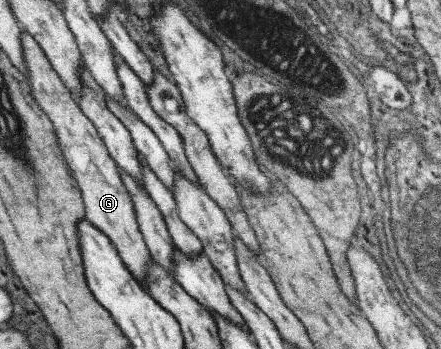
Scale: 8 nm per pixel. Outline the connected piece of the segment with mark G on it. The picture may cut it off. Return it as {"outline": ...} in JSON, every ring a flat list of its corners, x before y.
{"outline":[[22,30,21,45,31,86,31,95,53,124,63,157,66,159,72,176,76,179,81,190,81,197,85,206,85,218,108,236,132,276,147,289,147,268,152,260,151,253,138,228,139,224,136,220,133,198,122,182,117,164,109,155,97,128,81,111,76,98,70,94,64,81,53,69,37,40,34,40,31,34]]}

